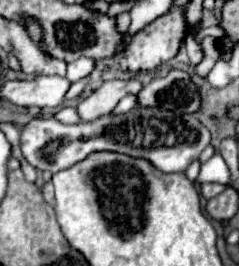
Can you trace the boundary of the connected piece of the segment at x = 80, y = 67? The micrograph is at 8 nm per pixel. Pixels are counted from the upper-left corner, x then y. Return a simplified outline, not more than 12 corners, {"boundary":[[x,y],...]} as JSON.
{"boundary":[[78,58],[68,64],[70,82],[90,76],[94,58]]}

